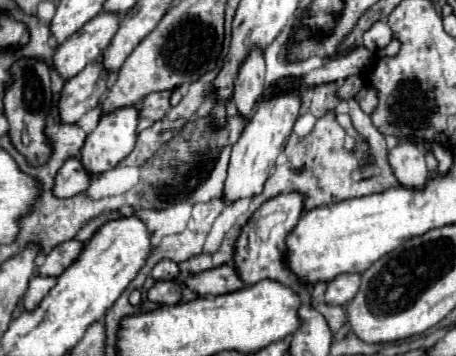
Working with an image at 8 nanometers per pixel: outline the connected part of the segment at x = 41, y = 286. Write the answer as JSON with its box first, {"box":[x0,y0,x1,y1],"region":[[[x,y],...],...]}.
{"box":[24,276,56,310],"region":[[[32,276],[30,282],[28,282],[28,290],[26,290],[26,296],[24,296],[24,308],[26,310],[34,310],[42,298],[50,292],[50,288],[54,286],[56,278],[54,276]]]}

